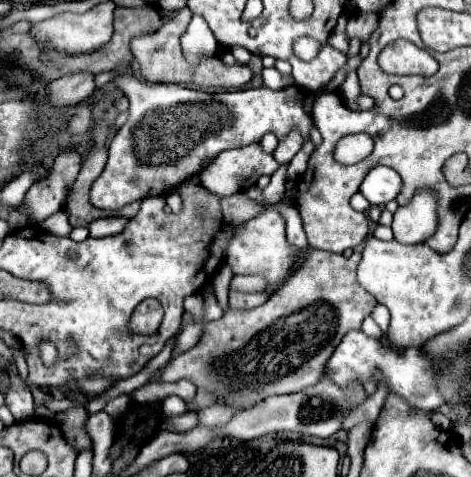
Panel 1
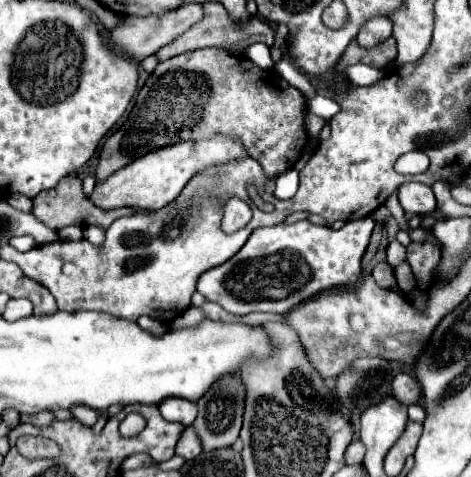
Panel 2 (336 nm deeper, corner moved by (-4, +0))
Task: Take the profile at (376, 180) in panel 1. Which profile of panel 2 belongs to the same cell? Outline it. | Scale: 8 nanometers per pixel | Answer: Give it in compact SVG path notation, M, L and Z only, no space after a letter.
M406 182L398 188L398 200L406 214L430 214L436 208L436 198L430 186Z

